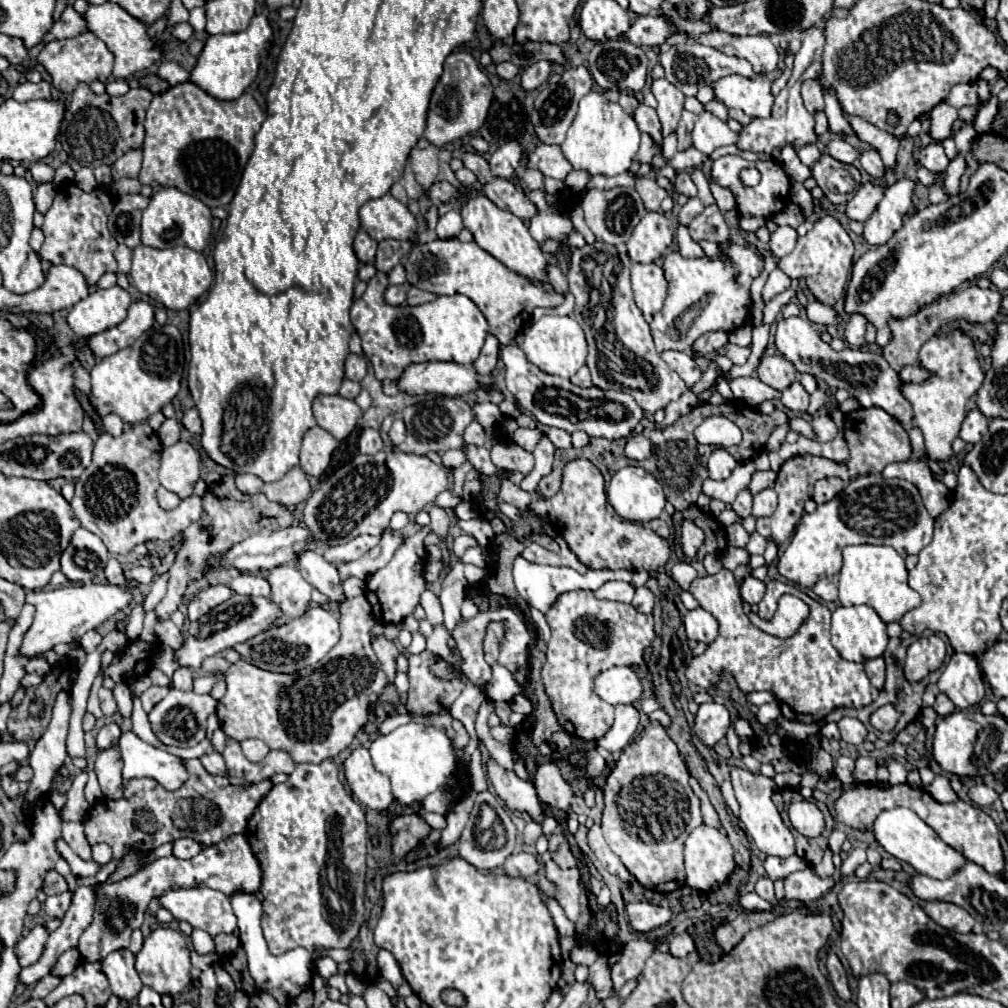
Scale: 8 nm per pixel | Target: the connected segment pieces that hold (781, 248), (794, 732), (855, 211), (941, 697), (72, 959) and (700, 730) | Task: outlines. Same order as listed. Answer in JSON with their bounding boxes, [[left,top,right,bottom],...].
[[770,226,796,258],[778,716,818,740],[846,182,886,222],[934,694,956,716],[52,948,80,978],[694,702,730,746]]

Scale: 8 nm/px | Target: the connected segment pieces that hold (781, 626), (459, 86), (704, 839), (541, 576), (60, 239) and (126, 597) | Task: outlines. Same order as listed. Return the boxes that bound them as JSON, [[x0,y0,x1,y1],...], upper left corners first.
[[750,594,810,640],[424,52,494,148],[684,824,736,892],[514,556,632,612],[40,182,118,284],[20,584,132,656]]

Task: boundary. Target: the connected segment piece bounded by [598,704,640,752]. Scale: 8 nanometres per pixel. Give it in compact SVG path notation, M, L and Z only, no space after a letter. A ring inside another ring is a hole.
M616 706L616 720L608 734L598 740L598 746L610 750L610 752L620 752L634 736L636 726L640 722L640 712L634 706Z

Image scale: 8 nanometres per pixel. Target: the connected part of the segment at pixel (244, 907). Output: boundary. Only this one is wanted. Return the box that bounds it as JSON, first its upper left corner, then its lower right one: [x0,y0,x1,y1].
[232,894,314,1002]

